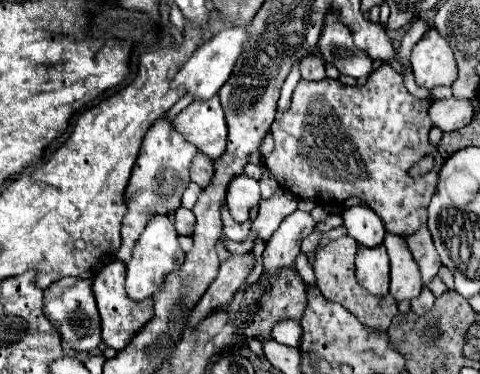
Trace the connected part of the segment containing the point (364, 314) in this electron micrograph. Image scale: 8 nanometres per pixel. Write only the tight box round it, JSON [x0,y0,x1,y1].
[314,234,398,330]

